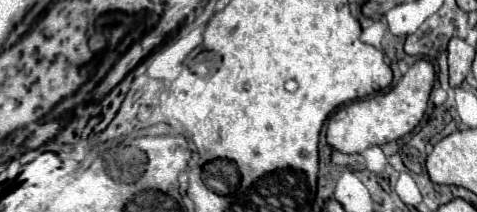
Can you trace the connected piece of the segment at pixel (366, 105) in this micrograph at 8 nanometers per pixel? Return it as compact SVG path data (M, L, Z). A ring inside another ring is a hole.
M420 59L388 93L372 99L346 103L328 121L328 129L326 129L328 143L342 153L354 155L354 153L364 153L370 145L384 145L410 133L426 113L430 91L434 85L434 75L436 75L434 65L426 59Z

